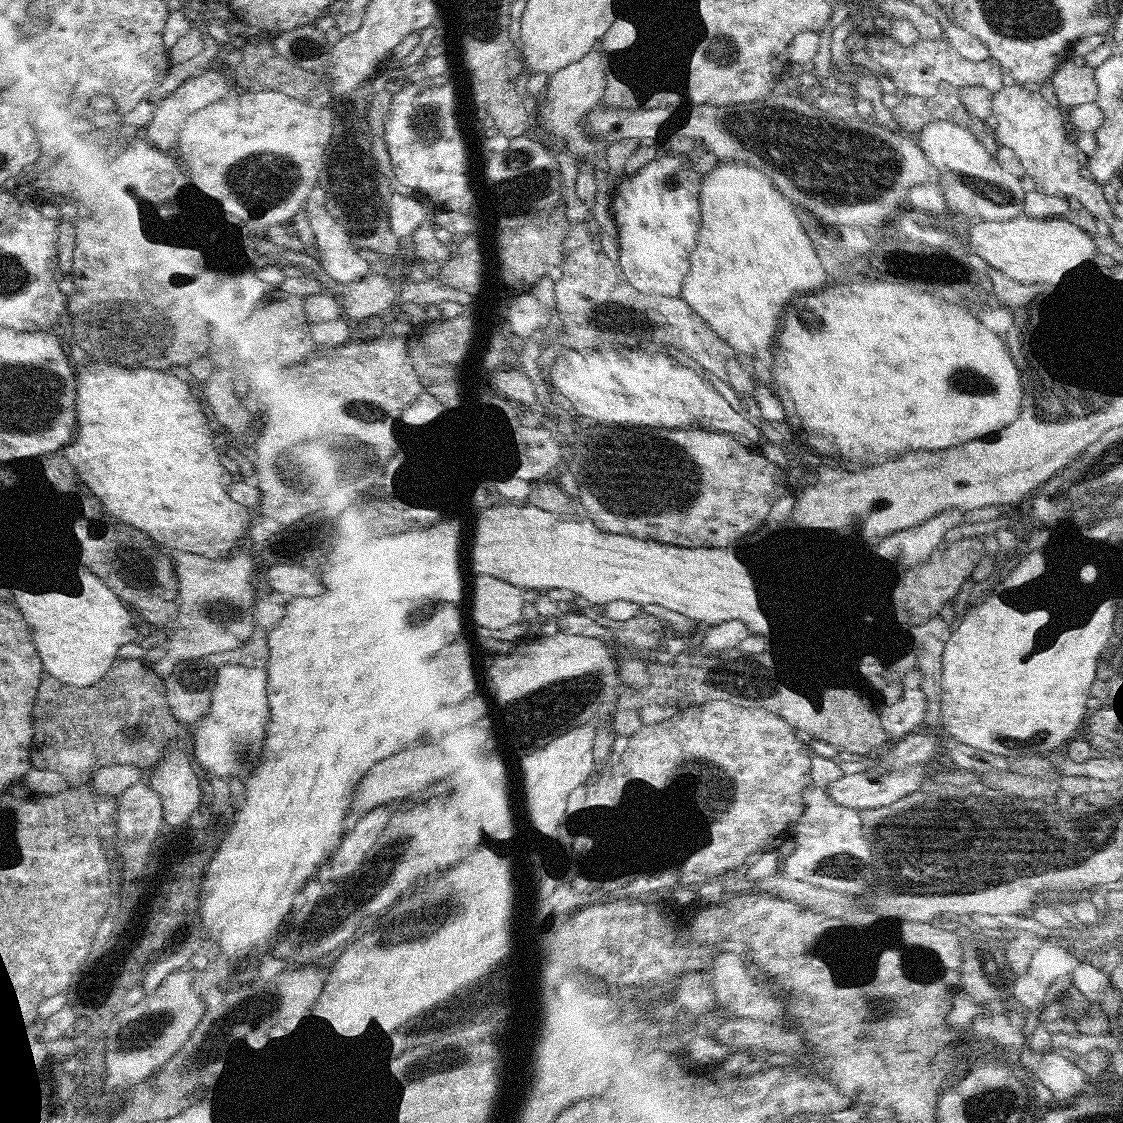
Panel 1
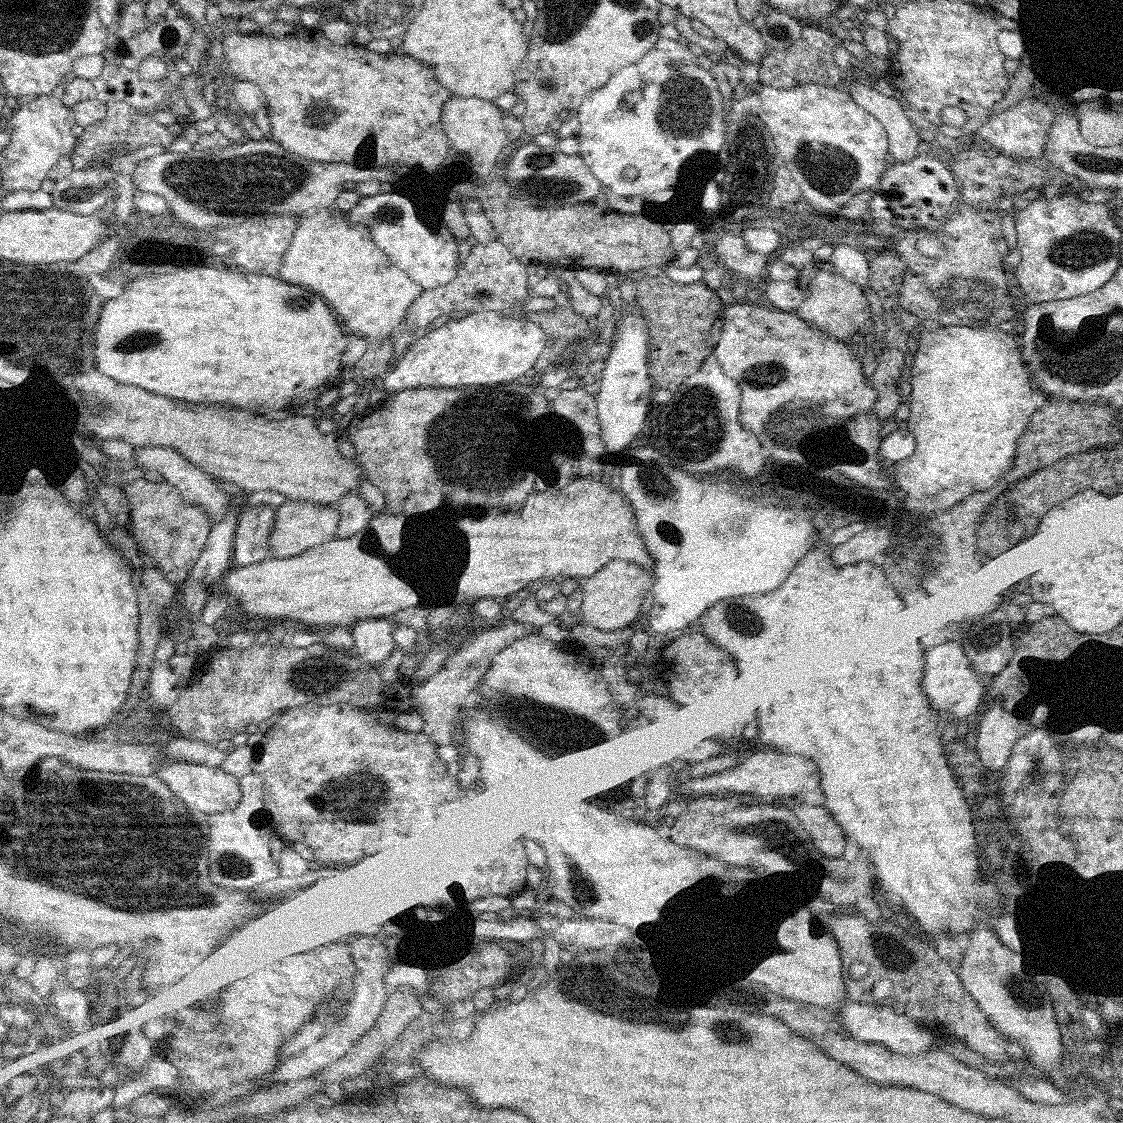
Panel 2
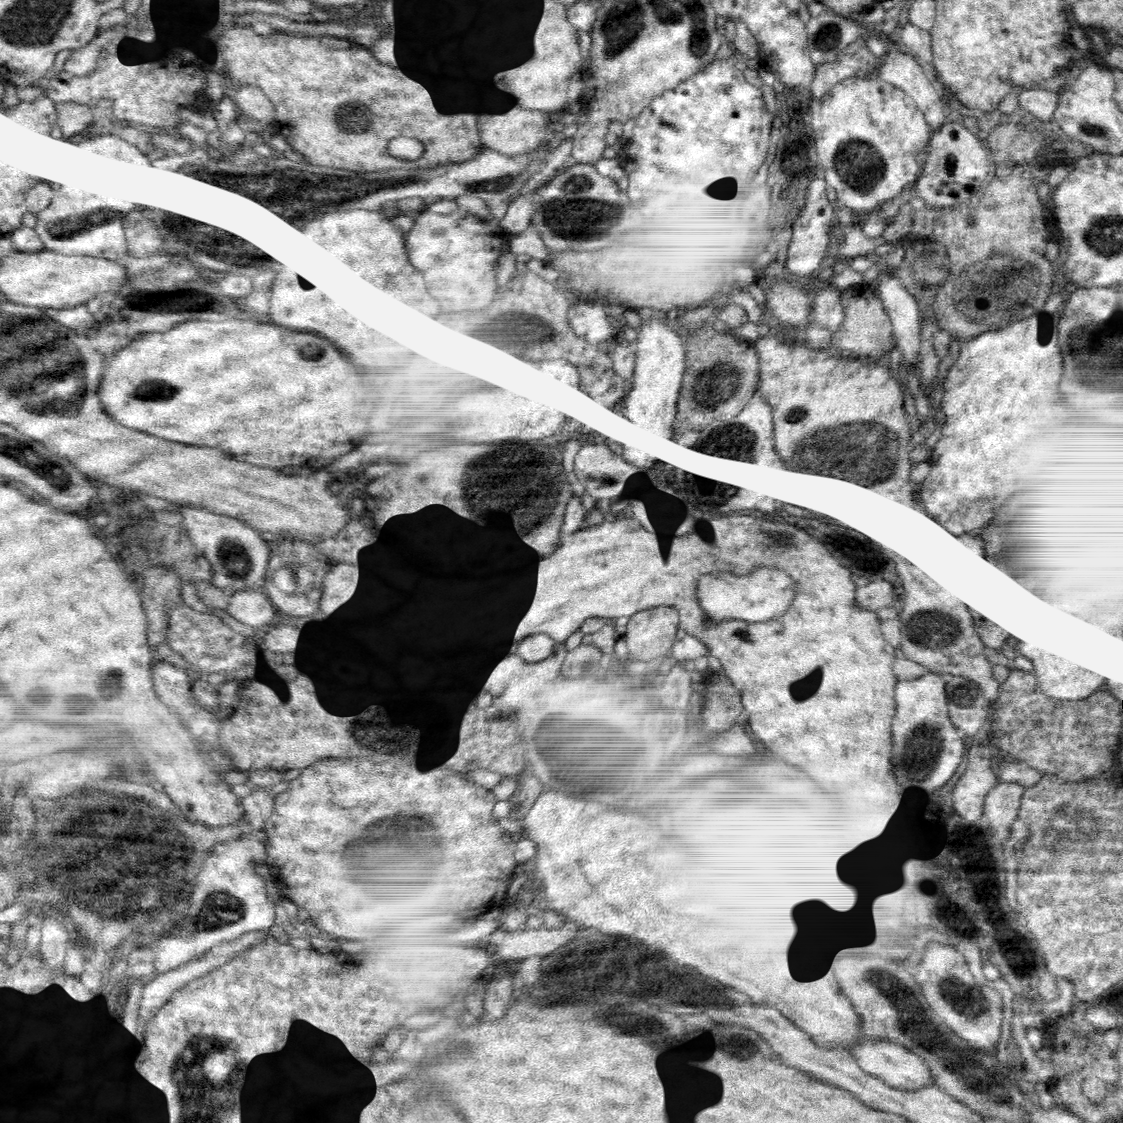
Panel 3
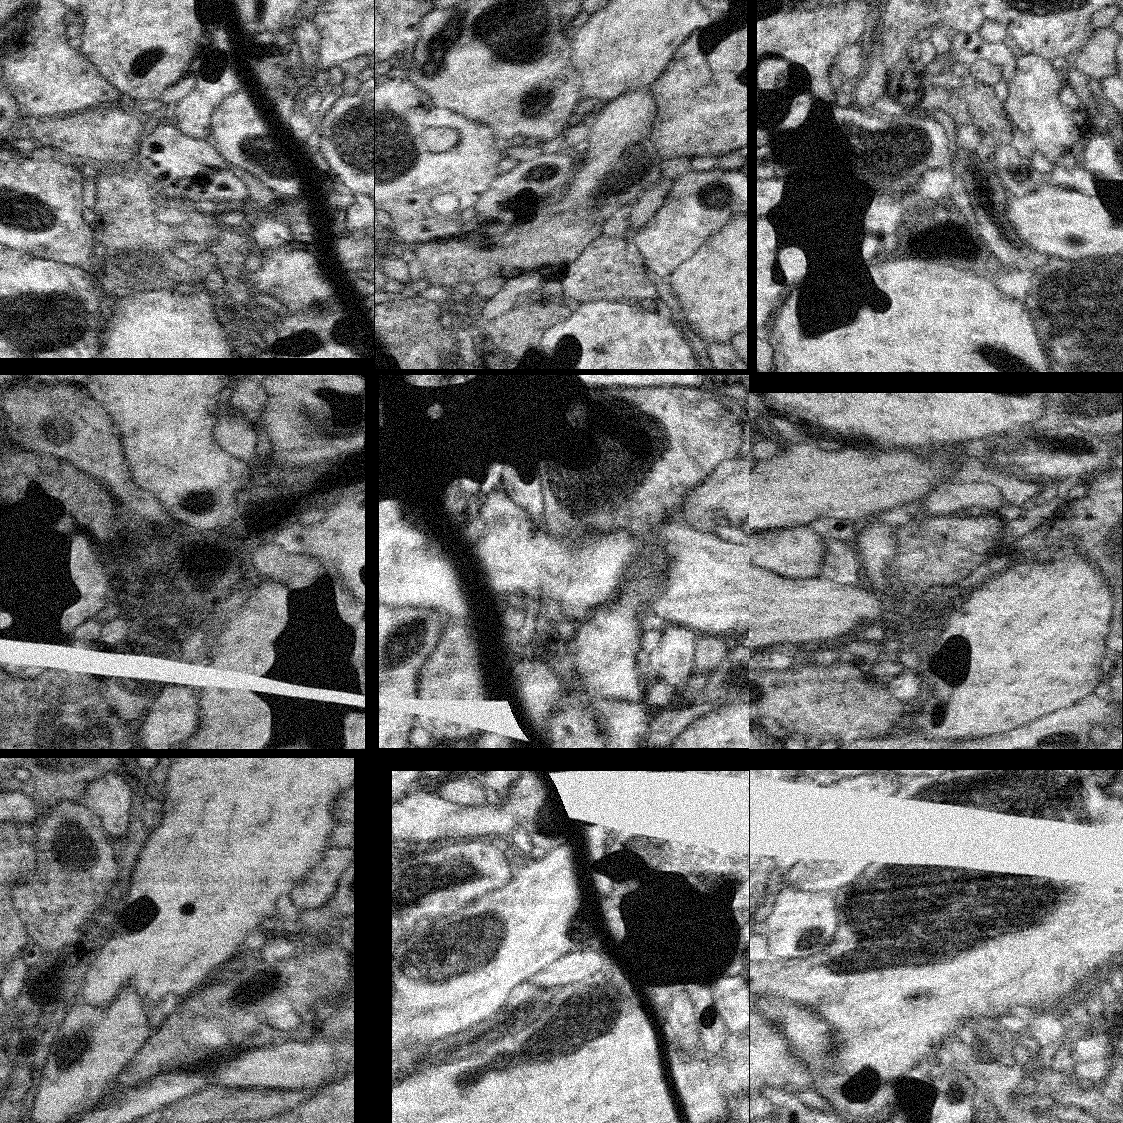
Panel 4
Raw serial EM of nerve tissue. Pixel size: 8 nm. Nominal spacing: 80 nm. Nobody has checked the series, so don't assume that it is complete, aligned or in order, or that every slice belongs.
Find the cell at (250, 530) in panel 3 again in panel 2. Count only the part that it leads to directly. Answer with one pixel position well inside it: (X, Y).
(197, 487)

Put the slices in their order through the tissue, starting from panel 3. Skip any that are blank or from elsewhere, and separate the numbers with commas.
3, 1, 2, 4

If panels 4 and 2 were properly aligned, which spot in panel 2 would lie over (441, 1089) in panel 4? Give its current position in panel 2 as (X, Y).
(751, 1030)

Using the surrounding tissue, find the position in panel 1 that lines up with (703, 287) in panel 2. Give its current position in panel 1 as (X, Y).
(427, 320)

